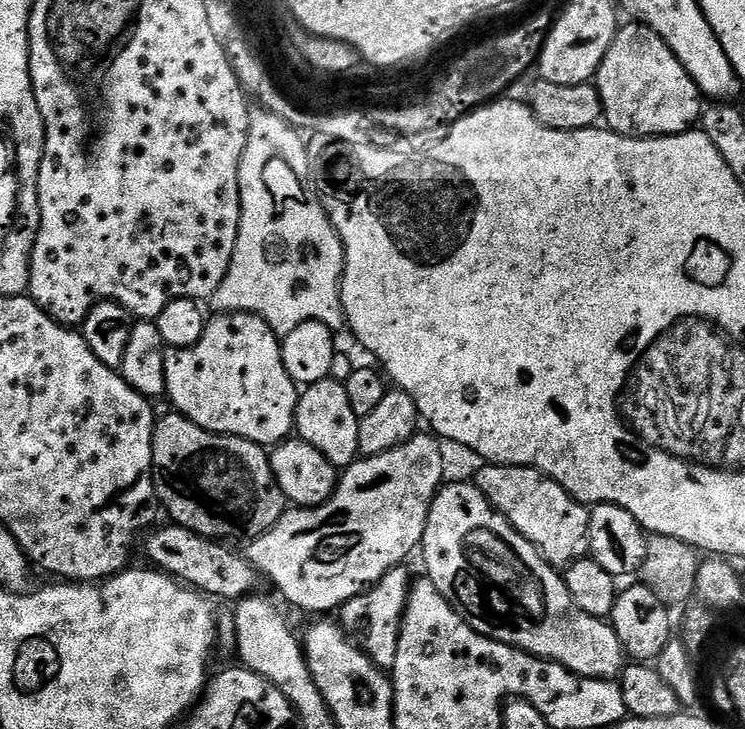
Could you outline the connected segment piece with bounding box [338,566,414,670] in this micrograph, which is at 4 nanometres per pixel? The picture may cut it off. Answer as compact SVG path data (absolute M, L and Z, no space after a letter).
M404 566L390 569L373 588L346 602L338 612L339 623L352 637L353 644L385 670L391 670L394 666L394 658L398 654L400 627L404 621L404 612L408 609L408 594L414 583L414 576L406 569Z

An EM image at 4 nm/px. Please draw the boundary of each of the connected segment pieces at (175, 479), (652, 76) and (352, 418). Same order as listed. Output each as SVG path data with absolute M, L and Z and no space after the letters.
M161 415L157 419L152 439L152 477L163 511L165 508L175 523L200 536L207 536L210 540L219 541L223 538L225 541L247 542L266 535L284 517L286 511L286 501L274 478L269 453L261 445L241 436L222 436L219 432L208 432L185 416L171 415Z
M639 22L625 23L616 33L616 41L610 46L602 66L596 72L594 83L602 98L603 119L607 127L620 136L637 138L677 136L689 131L695 125L692 123L695 120L697 123L702 116L700 91L690 78L690 74L686 74L682 62L678 62L678 58L670 50L670 46L666 46L662 37Z
M329 378L307 385L300 392L294 432L299 439L321 452L337 470L343 470L356 463L360 456L358 436L361 419L350 407L350 398L346 394L344 383Z

